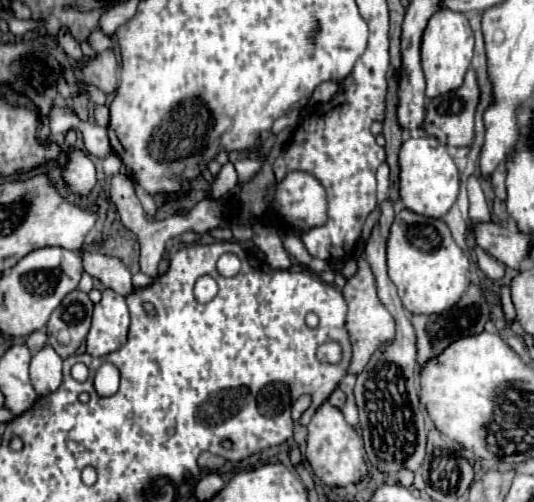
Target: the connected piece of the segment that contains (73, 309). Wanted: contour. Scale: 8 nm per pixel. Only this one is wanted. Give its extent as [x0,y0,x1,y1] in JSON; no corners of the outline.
[46,291,92,359]

